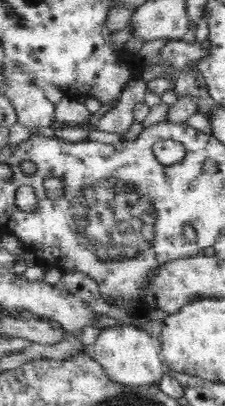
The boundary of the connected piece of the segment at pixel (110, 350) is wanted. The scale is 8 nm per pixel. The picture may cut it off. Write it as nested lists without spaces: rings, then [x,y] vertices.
[[[116,324],[105,328],[95,341],[93,357],[115,384],[131,387],[159,384],[165,375],[165,364],[160,359],[160,343],[132,325]]]

